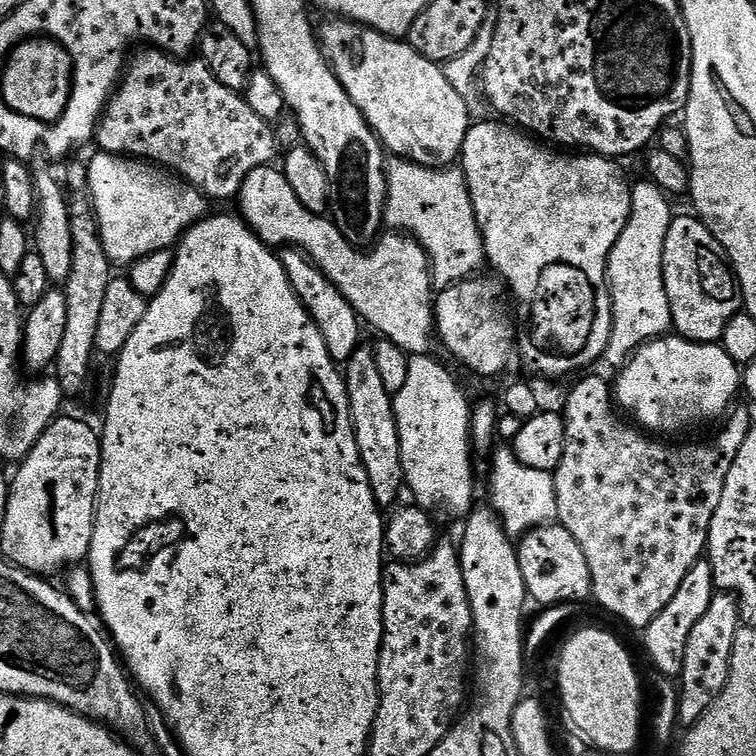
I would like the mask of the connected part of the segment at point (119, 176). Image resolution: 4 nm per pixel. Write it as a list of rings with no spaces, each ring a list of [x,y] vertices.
[[[97,151],[88,165],[88,190],[92,208],[96,212],[96,221],[100,231],[100,241],[111,258],[113,265],[130,266],[144,256],[154,254],[163,248],[172,248],[184,233],[205,215],[206,198],[192,184],[181,180],[171,171],[151,162],[126,156],[113,156],[110,152]]]

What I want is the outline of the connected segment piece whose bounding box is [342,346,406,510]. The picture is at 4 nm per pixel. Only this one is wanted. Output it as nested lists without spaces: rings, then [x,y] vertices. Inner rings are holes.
[[[371,347],[357,348],[342,375],[348,391],[354,438],[358,442],[358,454],[366,470],[366,478],[370,478],[370,490],[374,490],[374,498],[381,509],[391,510],[397,507],[399,500],[396,499],[399,498],[400,491],[403,493],[406,488],[393,393],[388,392],[386,386],[382,386],[382,377],[378,374]]]

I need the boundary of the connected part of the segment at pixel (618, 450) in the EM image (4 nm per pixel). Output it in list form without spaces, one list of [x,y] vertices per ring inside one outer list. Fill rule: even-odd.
[[[587,376],[580,378],[585,378],[585,380],[578,381],[569,390],[568,401],[565,402],[564,408],[562,407],[564,425],[566,426],[566,446],[562,450],[562,462],[558,462],[554,473],[554,490],[558,498],[556,520],[566,530],[570,530],[570,534],[574,534],[574,542],[578,542],[578,546],[582,546],[582,554],[586,554],[586,566],[590,566],[594,600],[597,600],[610,615],[625,620],[632,628],[643,630],[650,626],[650,622],[654,622],[654,618],[658,618],[658,614],[662,614],[662,610],[666,610],[670,598],[674,598],[674,594],[678,594],[678,586],[682,586],[686,574],[690,574],[692,567],[705,555],[710,534],[710,522],[714,518],[714,510],[718,510],[718,502],[722,502],[722,489],[726,486],[726,474],[730,474],[730,466],[734,466],[734,458],[738,458],[738,450],[742,450],[742,442],[746,442],[748,432],[754,426],[754,421],[747,407],[736,406],[731,409],[730,415],[727,417],[726,423],[728,425],[713,440],[708,440],[705,444],[684,444],[681,448],[671,448],[670,445],[660,441],[663,439],[633,426],[621,415],[614,403],[614,388],[609,381],[607,384],[600,376]]]

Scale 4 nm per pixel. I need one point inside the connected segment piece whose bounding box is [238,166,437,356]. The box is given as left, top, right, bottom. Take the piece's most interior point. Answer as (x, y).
(390, 285)

